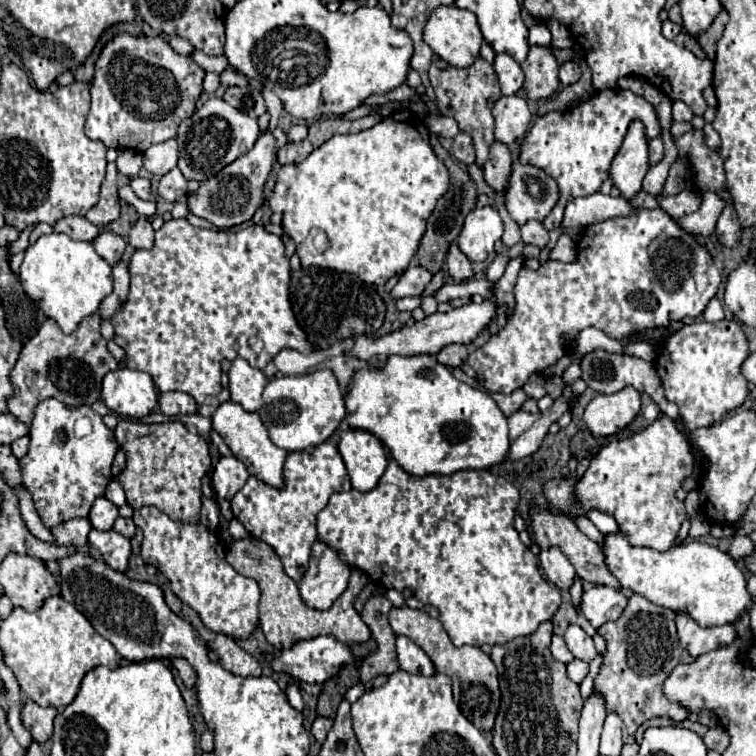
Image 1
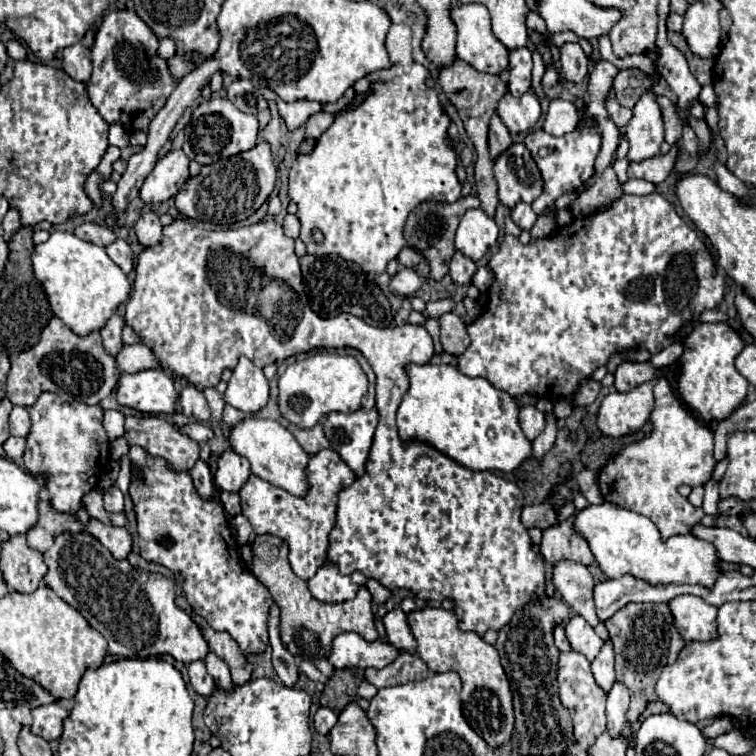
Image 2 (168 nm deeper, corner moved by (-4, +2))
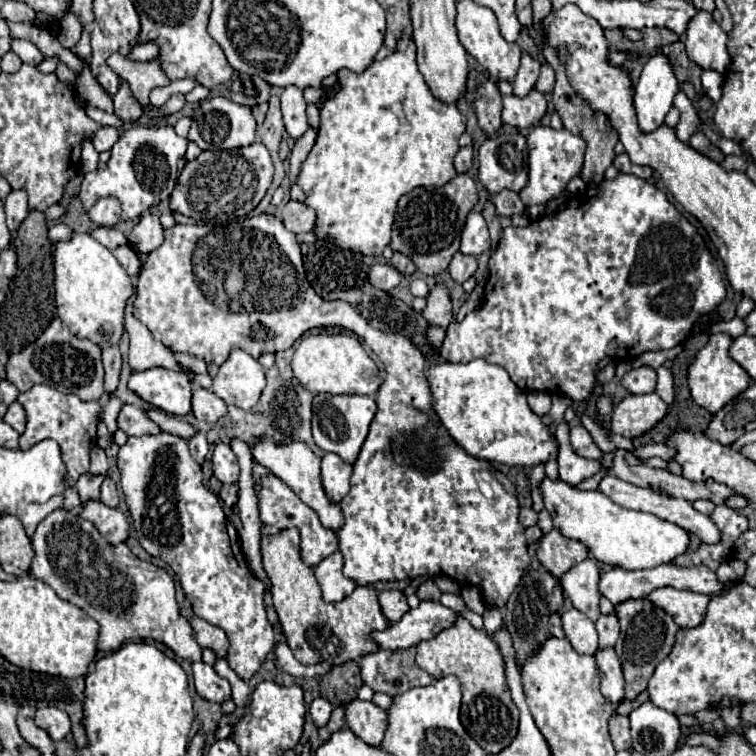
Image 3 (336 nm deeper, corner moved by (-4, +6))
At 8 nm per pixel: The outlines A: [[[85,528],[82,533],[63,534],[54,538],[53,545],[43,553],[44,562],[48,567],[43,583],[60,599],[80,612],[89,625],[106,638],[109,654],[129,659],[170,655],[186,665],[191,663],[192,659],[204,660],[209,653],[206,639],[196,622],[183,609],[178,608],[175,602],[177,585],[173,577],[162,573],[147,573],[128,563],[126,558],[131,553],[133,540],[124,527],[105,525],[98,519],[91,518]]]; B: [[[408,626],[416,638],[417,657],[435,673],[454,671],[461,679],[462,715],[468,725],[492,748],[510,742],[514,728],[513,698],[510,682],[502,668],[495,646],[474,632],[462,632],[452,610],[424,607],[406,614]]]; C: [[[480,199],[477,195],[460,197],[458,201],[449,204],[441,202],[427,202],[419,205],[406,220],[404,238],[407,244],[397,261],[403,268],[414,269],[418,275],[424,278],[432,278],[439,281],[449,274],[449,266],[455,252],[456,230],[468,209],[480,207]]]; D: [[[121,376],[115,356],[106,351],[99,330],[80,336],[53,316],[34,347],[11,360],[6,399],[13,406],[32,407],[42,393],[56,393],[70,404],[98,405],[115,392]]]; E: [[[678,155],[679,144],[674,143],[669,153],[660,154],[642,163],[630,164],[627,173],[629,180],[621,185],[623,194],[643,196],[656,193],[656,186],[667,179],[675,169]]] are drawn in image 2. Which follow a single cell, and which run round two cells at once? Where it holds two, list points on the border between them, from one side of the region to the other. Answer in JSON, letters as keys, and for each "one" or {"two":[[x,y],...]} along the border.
{"A":{"two":[[85,532],[89,532],[94,536],[116,558],[125,560]]},"B":"one","C":{"two":[[407,245],[415,248],[426,259],[429,265],[429,277]]},"D":"one","E":{"two":[[629,178],[643,178],[649,180],[655,186]]}}

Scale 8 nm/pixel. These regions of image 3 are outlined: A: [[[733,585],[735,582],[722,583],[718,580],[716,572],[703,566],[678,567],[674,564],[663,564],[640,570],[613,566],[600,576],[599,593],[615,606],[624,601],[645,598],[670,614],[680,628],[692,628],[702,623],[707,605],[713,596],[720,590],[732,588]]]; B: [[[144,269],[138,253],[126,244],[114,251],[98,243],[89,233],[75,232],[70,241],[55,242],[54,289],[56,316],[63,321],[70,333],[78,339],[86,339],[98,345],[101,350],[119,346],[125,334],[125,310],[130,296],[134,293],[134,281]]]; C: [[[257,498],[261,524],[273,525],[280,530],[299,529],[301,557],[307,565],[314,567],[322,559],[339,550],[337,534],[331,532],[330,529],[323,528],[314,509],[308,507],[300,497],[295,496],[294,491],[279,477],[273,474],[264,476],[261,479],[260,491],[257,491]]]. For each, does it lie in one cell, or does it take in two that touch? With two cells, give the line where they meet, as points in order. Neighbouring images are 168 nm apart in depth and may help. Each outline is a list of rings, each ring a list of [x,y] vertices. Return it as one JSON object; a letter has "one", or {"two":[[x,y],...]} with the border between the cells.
{"A":{"two":[[713,595],[667,585],[655,588],[645,598]]},"B":{"two":[[113,252],[113,256],[121,267],[134,280]]},"C":"one"}

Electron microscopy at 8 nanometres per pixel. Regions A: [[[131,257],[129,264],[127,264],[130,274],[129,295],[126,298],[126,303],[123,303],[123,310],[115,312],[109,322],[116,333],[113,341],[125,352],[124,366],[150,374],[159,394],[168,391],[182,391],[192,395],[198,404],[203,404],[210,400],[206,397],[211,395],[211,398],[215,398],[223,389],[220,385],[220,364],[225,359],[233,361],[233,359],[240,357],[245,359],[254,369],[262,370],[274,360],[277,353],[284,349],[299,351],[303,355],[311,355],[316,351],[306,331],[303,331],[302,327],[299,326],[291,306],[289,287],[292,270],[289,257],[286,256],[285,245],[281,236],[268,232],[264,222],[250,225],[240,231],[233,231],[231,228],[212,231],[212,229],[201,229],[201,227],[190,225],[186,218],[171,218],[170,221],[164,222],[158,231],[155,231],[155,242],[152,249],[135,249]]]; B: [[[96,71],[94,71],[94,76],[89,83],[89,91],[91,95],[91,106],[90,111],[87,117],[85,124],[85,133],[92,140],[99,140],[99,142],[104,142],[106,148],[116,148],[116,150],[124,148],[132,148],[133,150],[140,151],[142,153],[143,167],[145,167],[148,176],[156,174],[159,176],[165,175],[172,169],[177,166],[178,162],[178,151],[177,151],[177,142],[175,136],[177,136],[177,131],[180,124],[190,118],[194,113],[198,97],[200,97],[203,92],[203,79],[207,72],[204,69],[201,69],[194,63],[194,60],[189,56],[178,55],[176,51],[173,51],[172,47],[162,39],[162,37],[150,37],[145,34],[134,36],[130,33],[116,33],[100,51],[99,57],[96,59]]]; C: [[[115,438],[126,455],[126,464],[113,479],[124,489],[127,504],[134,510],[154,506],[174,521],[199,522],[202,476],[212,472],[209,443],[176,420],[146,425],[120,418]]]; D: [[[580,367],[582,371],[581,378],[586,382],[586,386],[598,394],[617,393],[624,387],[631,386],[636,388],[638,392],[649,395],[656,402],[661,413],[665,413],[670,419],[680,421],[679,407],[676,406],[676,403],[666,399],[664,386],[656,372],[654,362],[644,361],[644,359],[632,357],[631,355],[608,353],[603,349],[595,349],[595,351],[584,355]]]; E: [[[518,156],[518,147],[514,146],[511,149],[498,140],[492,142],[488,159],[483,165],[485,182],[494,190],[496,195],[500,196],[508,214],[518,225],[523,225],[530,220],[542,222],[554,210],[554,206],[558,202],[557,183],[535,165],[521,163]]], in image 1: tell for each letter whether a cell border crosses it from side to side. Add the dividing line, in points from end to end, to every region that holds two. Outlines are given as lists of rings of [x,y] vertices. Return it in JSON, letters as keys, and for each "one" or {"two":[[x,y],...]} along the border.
{"A":"one","B":{"two":[[173,137],[154,142],[142,153]]},"C":"one","D":"one","E":{"two":[[512,149],[511,168],[505,189],[500,195]]}}

